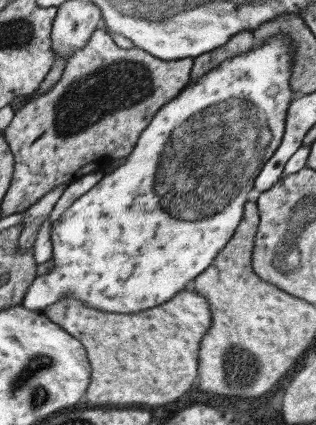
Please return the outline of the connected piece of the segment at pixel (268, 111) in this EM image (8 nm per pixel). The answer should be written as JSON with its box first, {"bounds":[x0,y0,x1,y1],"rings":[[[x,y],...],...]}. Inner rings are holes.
{"bounds":[23,34,296,314],"rings":[[[277,34],[273,38],[269,38],[265,44],[255,46],[245,54],[237,54],[237,56],[221,62],[217,68],[203,74],[193,84],[187,84],[171,102],[161,106],[152,121],[140,134],[139,140],[131,153],[123,158],[121,166],[118,166],[113,174],[104,175],[91,190],[75,199],[75,202],[59,216],[60,218],[53,222],[50,239],[52,240],[54,268],[50,272],[37,277],[31,283],[23,298],[23,307],[43,313],[49,305],[56,303],[59,298],[73,295],[73,297],[83,300],[85,304],[89,304],[89,307],[93,306],[93,308],[99,308],[99,310],[105,310],[105,312],[131,314],[131,312],[139,312],[139,310],[159,306],[159,304],[167,302],[169,298],[173,298],[177,292],[185,290],[189,280],[193,280],[193,278],[197,278],[199,274],[203,273],[215,260],[217,254],[225,248],[229,239],[232,238],[233,232],[241,222],[245,203],[249,200],[247,194],[254,185],[255,177],[261,172],[262,166],[273,156],[273,153],[281,144],[285,132],[287,111],[291,101],[296,97],[289,85],[291,73],[293,73],[291,38],[287,34]]]}

